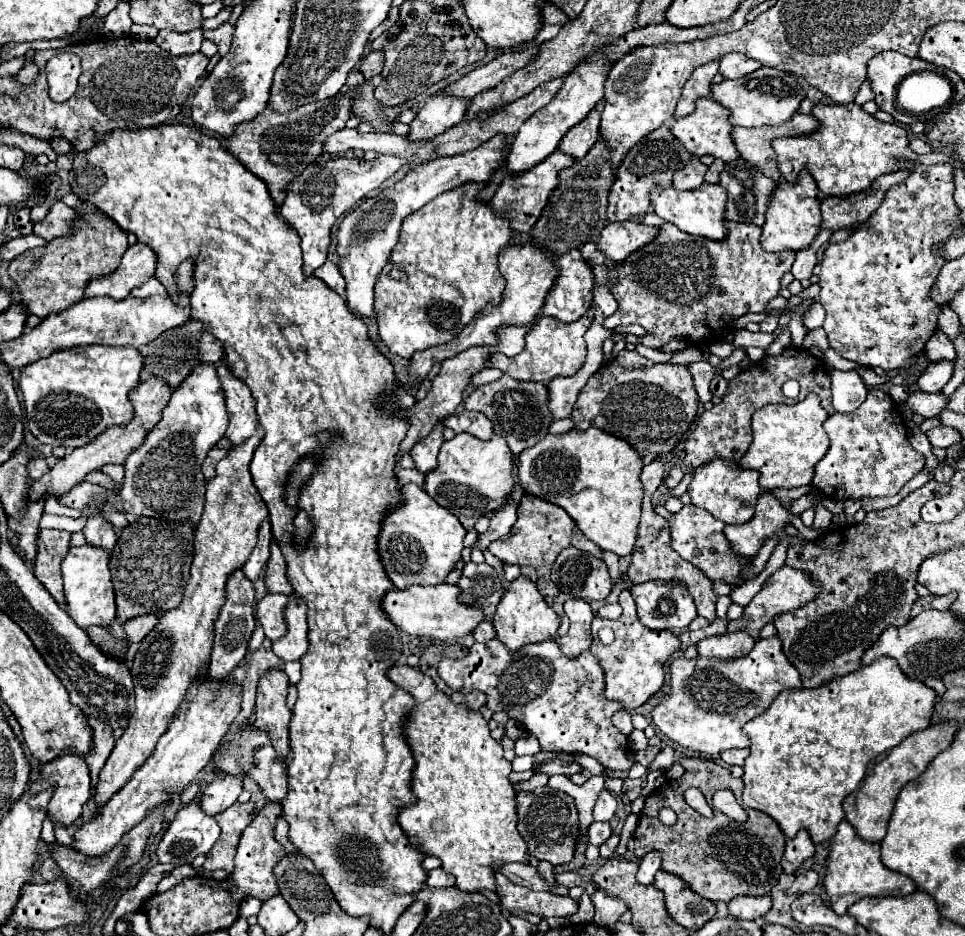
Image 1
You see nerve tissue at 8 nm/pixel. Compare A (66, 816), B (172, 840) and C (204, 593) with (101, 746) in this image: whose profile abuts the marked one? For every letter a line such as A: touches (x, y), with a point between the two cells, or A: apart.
A: touches (89, 772)
B: apart
C: touches (104, 764)

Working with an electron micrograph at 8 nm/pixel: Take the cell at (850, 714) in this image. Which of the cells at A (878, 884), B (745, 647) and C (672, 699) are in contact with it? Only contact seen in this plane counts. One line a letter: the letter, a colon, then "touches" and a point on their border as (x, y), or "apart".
A: touches (836, 829)
B: apart
C: touches (761, 713)

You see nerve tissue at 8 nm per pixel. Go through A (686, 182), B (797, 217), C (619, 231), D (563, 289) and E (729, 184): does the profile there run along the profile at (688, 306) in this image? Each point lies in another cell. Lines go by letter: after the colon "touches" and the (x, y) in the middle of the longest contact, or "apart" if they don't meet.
A: apart
B: touches (771, 251)
C: touches (642, 246)
D: touches (593, 274)
E: touches (744, 221)

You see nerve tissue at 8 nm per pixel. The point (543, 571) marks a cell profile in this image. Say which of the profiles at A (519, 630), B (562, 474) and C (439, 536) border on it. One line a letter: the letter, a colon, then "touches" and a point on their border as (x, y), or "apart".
A: touches (539, 591)
B: touches (555, 504)
C: apart

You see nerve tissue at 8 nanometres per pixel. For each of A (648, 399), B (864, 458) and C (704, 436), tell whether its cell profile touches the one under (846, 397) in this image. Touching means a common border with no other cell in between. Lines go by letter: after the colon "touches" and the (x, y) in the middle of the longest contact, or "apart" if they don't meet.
A: apart
B: touches (856, 408)
C: touches (830, 391)

